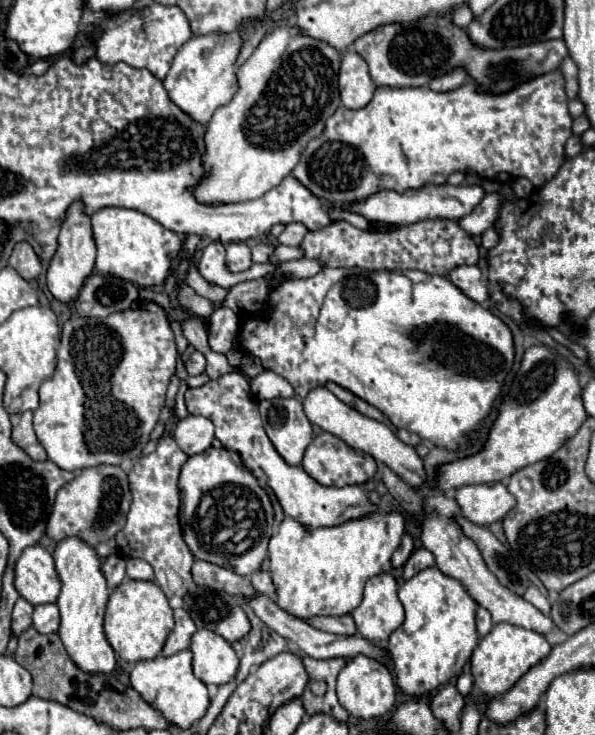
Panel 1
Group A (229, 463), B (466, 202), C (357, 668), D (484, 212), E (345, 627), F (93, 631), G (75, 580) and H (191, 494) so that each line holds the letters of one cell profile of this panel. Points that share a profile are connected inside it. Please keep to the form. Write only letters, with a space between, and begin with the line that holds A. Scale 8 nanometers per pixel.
A H
B
C
D
E
F G

